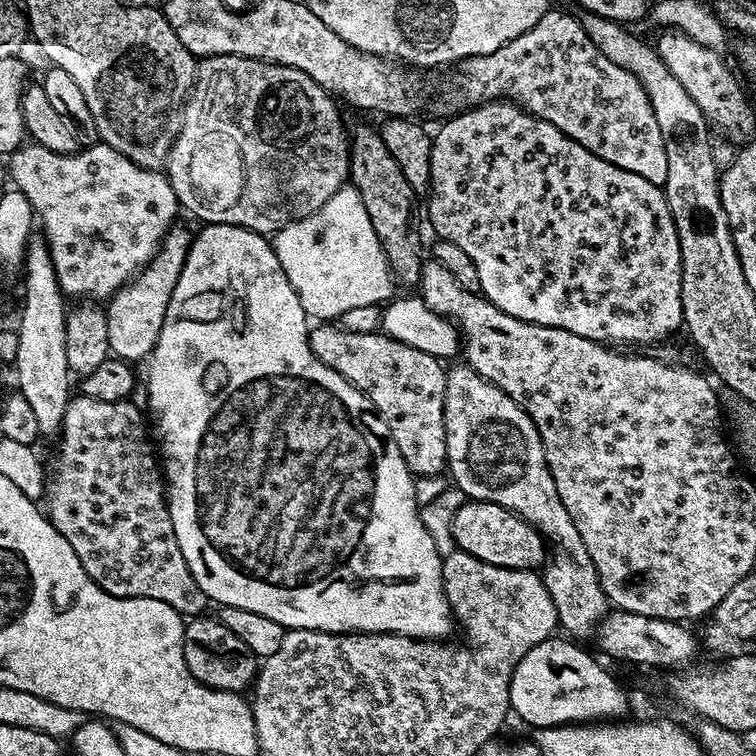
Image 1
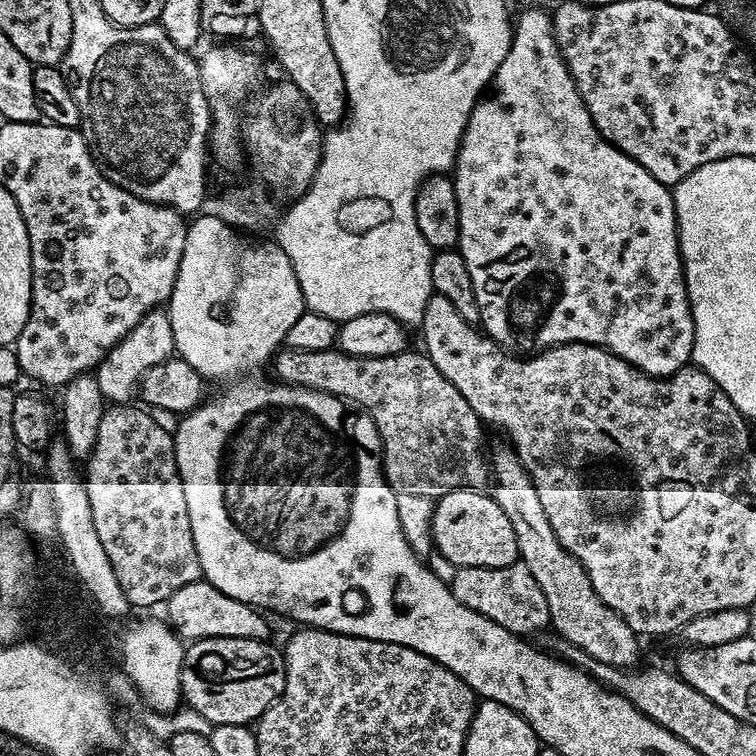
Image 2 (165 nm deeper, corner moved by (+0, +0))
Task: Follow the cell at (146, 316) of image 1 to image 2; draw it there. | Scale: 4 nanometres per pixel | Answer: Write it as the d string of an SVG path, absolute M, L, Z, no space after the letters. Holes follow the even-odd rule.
M163 307L151 308L138 322L138 326L134 326L134 330L127 332L94 369L98 390L104 395L105 401L112 406L131 405L137 395L142 374L146 374L150 366L158 366L158 362L173 355L175 347L167 311Z

